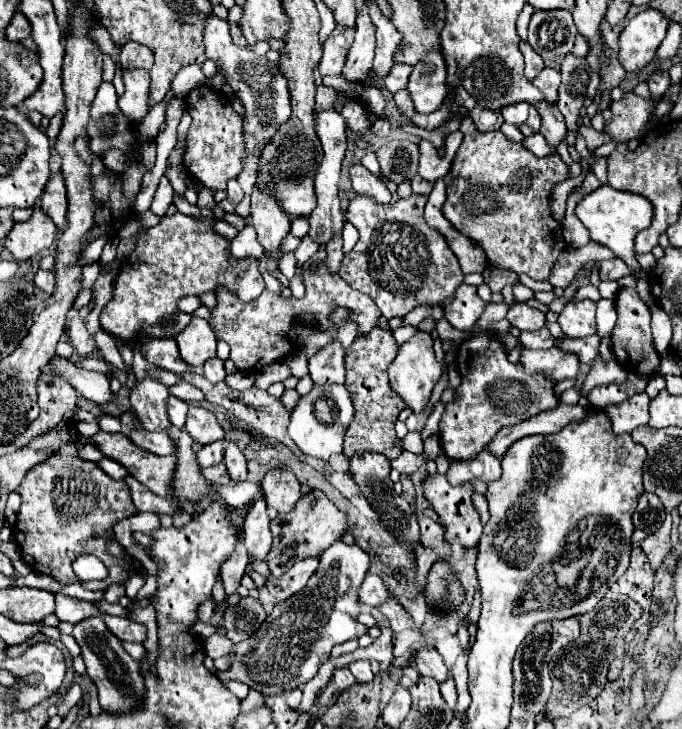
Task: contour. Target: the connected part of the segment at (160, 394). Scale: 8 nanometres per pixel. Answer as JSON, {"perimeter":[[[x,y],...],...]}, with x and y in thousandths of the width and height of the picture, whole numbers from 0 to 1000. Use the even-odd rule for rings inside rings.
{"perimeter":[[[199,517],[199,528],[194,531],[191,550],[199,564],[202,578],[214,591],[243,591],[249,586],[246,578],[246,545],[249,536],[232,520],[223,517]]]}

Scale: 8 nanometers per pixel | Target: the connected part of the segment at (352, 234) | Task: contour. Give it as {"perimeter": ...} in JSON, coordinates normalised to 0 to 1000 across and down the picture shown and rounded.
{"perimeter":[[[507,303],[507,309],[504,309],[501,316],[501,329],[501,343],[504,348],[510,347],[510,344],[522,336],[522,331],[525,331],[525,317],[522,317],[522,311],[519,311],[519,309],[513,309],[510,303]]]}

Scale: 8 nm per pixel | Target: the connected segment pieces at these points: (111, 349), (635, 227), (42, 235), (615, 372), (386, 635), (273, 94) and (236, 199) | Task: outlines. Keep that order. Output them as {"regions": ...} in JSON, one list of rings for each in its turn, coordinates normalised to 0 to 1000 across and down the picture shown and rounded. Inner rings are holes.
{"regions":[[[[144,454],[136,464],[141,465],[141,471],[144,471],[144,479],[147,479],[150,490],[152,490],[161,501],[172,506],[191,509],[191,506],[185,506],[185,498],[182,498],[176,484],[173,484],[170,471],[167,471],[164,461],[158,460],[155,454]]],[[[877,257],[874,262],[856,267],[856,273],[845,281],[842,287],[845,298],[856,306],[856,311],[865,317],[865,328],[880,333],[880,336],[889,336],[891,342],[897,342],[906,353],[912,353],[915,361],[921,361],[924,372],[927,372],[927,380],[933,383],[933,396],[935,396],[935,405],[941,407],[941,413],[953,421],[959,421],[959,405],[953,402],[953,391],[947,383],[933,380],[935,377],[935,358],[930,355],[930,325],[935,317],[947,314],[953,306],[956,306],[956,281],[950,273],[938,270],[938,267],[930,267],[930,265],[912,265],[912,262],[903,262],[897,257]]],[[[50,284],[50,292],[41,303],[21,306],[18,317],[9,322],[9,339],[21,350],[26,361],[50,353],[53,347],[62,347],[76,339],[82,325],[82,309],[59,284]]],[[[877,487],[877,492],[868,498],[853,531],[850,531],[850,542],[853,545],[862,545],[862,539],[871,534],[871,531],[880,531],[880,528],[891,528],[891,525],[915,525],[915,520],[921,517],[921,509],[903,495],[903,492],[894,492],[894,495],[886,495],[883,487]]],[[[551,833],[545,835],[545,846],[554,852],[554,857],[560,863],[560,871],[554,877],[548,877],[548,882],[540,885],[540,888],[525,888],[516,896],[504,896],[504,898],[493,901],[493,918],[507,915],[510,909],[525,907],[525,904],[551,904],[557,912],[575,912],[575,907],[578,907],[578,898],[575,898],[578,882],[575,882],[575,863],[572,863],[569,846],[560,844]]],[[[314,15],[305,21],[305,32],[299,32],[299,64],[302,78],[320,86],[323,100],[331,106],[334,117],[343,122],[346,133],[361,147],[361,163],[358,163],[358,180],[372,182],[378,191],[378,207],[387,204],[387,199],[399,191],[405,177],[425,163],[425,130],[416,106],[411,103],[408,92],[396,86],[390,78],[378,78],[367,67],[346,64],[337,51],[334,29],[323,26]]],[[[346,246],[334,248],[334,262],[331,265],[334,265],[334,276],[340,281],[349,281],[355,276],[355,270],[358,270],[358,265],[355,265],[355,259],[352,259],[352,254],[349,254]]]]}

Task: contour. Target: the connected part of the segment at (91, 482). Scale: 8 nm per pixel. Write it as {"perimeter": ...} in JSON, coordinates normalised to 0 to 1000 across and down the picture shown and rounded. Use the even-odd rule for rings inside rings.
{"perimeter":[[[94,608],[88,624],[56,635],[32,657],[26,676],[32,682],[26,715],[21,723],[21,742],[29,750],[35,772],[53,786],[79,791],[88,802],[117,800],[129,811],[150,811],[161,800],[188,794],[188,767],[167,767],[155,759],[155,739],[164,737],[164,720],[185,712],[199,701],[191,671],[182,660],[161,657],[141,635],[114,630],[114,613]],[[117,761],[141,761],[158,781],[158,791],[150,797],[120,797],[106,783],[106,772]]]}

